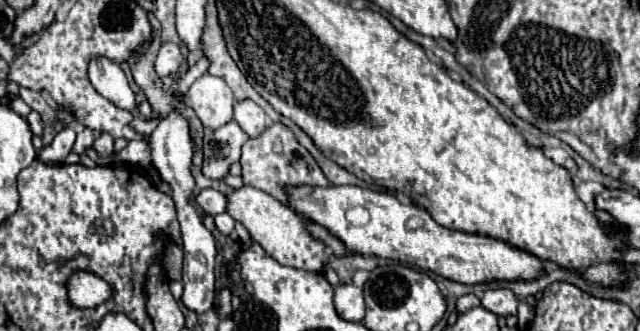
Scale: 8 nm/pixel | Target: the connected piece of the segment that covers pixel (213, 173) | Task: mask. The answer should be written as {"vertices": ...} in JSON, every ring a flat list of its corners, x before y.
{"vertices":[[236,121,226,123,224,127,204,135,204,163,202,173,208,179,224,179,230,173,230,167,240,161,240,149,246,143,248,135,240,129]]}

